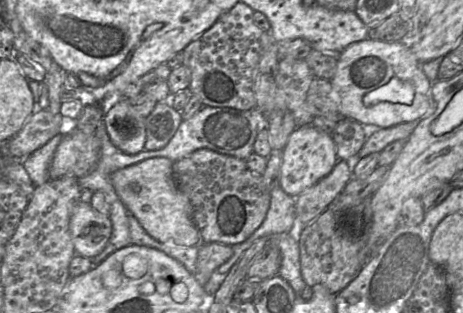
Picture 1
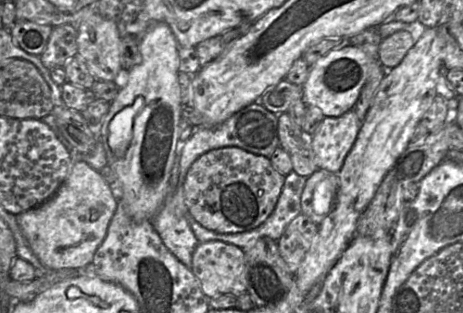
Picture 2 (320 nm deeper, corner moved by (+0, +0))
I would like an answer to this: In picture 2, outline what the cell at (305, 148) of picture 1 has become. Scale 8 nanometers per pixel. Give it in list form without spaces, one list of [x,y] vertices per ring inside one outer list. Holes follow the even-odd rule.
[[[354,110],[339,117],[324,117],[317,130],[309,137],[319,169],[337,174],[352,149],[363,121]]]

